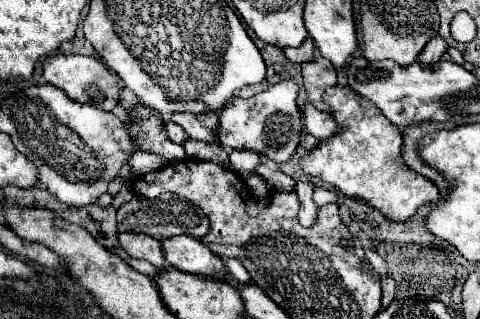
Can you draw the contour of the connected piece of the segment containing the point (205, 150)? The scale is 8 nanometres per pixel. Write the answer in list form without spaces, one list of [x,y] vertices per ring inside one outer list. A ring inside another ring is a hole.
[[[187,139],[185,141],[185,153],[191,159],[199,159],[199,161],[215,161],[219,165],[229,165],[229,153],[221,147],[221,145],[211,145],[211,143],[203,143],[203,141],[195,141],[195,139]]]

